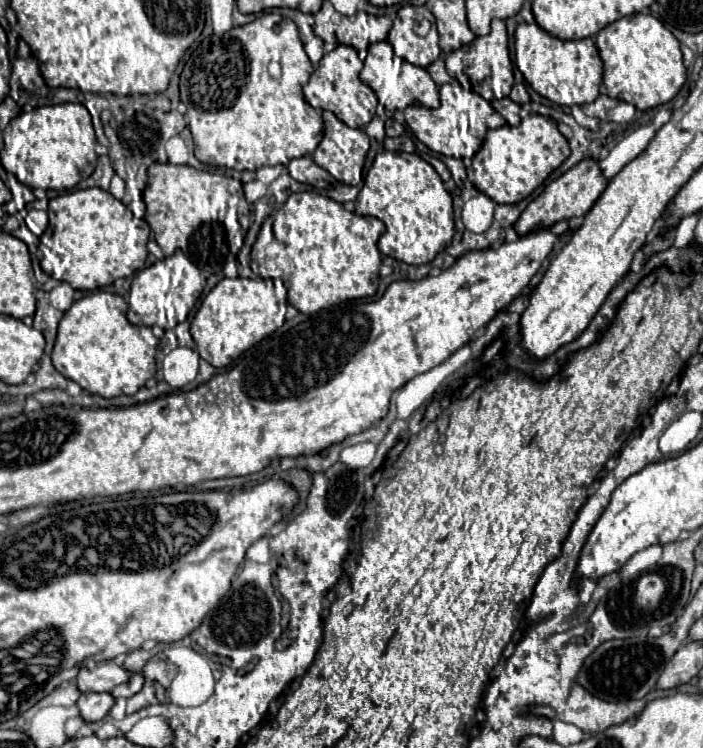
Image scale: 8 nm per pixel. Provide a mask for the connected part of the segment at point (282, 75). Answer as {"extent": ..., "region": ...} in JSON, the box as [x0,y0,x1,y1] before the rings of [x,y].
{"extent":[181,14,323,170],"region":[[[263,14],[251,24],[225,32],[209,48],[193,50],[181,72],[181,102],[187,106],[195,158],[203,164],[233,170],[257,170],[275,164],[287,166],[293,158],[309,156],[323,138],[323,120],[305,102],[301,90],[311,74],[313,66],[303,50],[295,22],[279,14]]]}

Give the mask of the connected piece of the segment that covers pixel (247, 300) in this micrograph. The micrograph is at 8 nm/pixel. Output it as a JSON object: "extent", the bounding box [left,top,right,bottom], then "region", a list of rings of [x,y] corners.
{"extent":[191,278,287,368],"region":[[[223,278],[203,298],[191,322],[191,336],[199,356],[215,368],[229,366],[237,356],[284,324],[287,305],[287,288],[281,279]]]}

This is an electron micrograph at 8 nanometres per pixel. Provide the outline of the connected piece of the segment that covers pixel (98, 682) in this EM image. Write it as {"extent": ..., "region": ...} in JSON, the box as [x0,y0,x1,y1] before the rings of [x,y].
{"extent":[77,662,129,692],"region":[[[101,662],[93,668],[81,666],[77,672],[77,690],[79,692],[101,692],[101,690],[113,690],[121,682],[127,682],[129,674],[125,668],[113,664],[113,662]]]}

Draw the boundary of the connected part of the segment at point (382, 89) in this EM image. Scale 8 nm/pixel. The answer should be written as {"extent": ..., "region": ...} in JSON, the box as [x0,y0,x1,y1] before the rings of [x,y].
{"extent":[359,42,439,110],"region":[[[375,42],[369,46],[365,66],[359,74],[359,78],[377,94],[379,102],[387,110],[405,110],[411,104],[421,104],[427,108],[437,108],[439,106],[439,88],[431,80],[429,72],[425,68],[413,66],[399,56],[395,56],[393,46],[389,42]]]}

